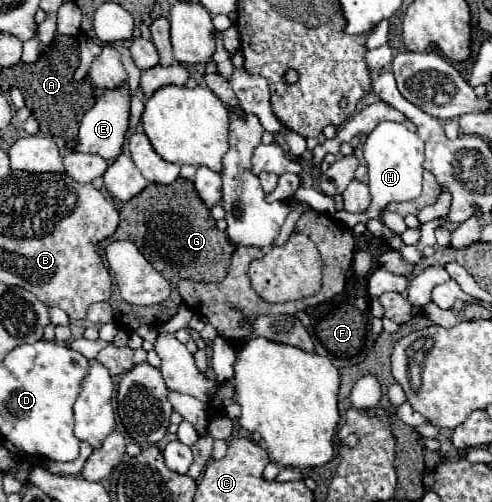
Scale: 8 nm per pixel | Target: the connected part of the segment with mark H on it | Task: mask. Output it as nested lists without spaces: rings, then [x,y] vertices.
[[[379,122],[379,126],[365,138],[363,152],[369,168],[369,188],[371,188],[371,204],[367,210],[357,214],[337,212],[335,220],[343,222],[347,228],[353,228],[357,222],[367,224],[371,218],[379,218],[381,210],[389,202],[415,200],[421,194],[421,178],[423,178],[423,161],[425,146],[423,140],[411,132],[405,124],[399,122]]]

